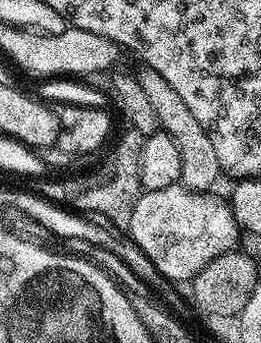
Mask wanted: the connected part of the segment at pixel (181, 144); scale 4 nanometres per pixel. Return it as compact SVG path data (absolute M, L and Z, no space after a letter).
M146 66L140 69L140 72L137 72L137 79L141 90L145 90L150 104L153 105L153 110L157 110L160 129L167 132L169 138L173 138L173 142L177 142L177 150L181 154L183 187L192 188L194 184L203 184L208 190L214 189L219 176L221 177L221 169L217 162L217 154L213 151L213 142L209 142L209 133L205 130L205 126L197 122L197 118L193 116L193 110L185 106L181 94L177 94L177 90L173 90L173 86L169 86L169 82L165 82L165 78L157 74L157 70Z

